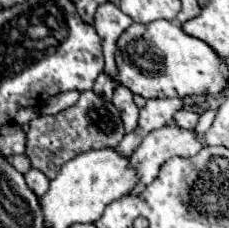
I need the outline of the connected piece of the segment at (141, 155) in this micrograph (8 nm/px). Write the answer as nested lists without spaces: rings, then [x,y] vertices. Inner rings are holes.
[[[166,125],[144,137],[140,147],[130,155],[130,167],[138,173],[138,185],[128,195],[138,195],[158,177],[160,165],[170,157],[192,157],[202,149],[194,131]]]

